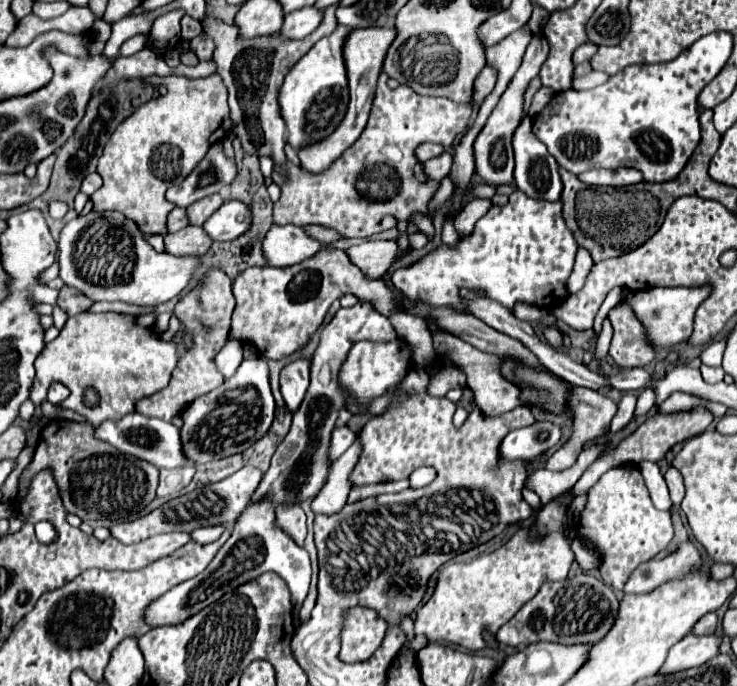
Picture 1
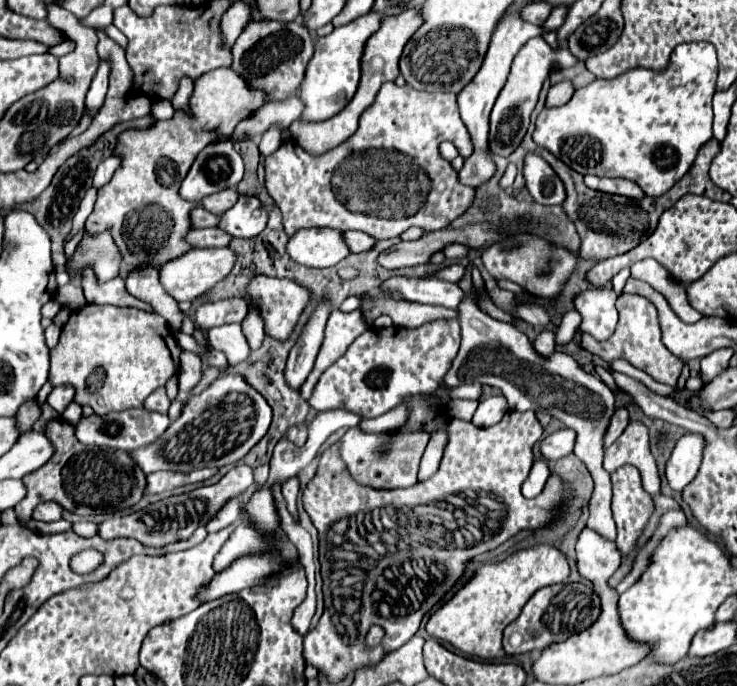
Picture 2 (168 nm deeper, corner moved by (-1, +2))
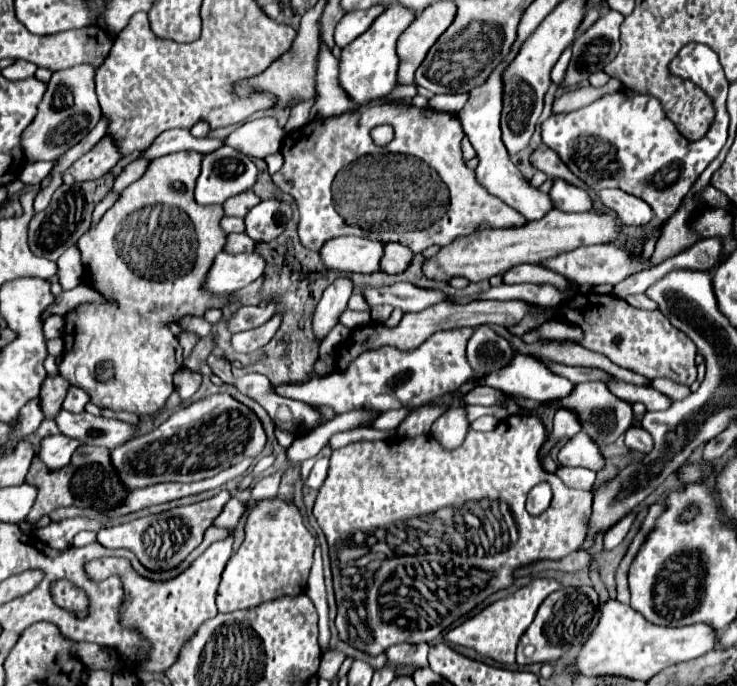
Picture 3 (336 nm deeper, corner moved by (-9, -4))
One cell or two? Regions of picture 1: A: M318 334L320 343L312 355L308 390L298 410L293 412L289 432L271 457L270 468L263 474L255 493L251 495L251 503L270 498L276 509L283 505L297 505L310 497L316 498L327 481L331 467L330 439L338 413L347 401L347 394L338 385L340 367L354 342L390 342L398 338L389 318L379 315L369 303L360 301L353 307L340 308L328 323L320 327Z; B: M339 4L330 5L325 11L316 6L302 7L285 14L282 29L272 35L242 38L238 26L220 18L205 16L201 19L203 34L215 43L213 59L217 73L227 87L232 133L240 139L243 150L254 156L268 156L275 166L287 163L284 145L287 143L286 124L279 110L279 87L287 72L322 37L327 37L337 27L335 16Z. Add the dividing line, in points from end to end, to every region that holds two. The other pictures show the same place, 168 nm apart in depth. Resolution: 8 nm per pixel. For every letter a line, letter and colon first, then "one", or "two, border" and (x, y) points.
A: one
B: two, border (324, 11), (319, 25), (304, 38), (287, 38), (278, 33)

